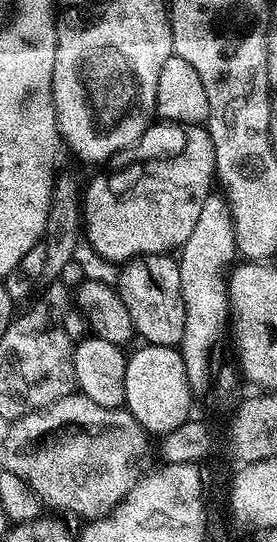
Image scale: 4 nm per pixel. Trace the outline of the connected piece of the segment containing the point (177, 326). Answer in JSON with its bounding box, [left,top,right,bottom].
[114,255,186,348]

